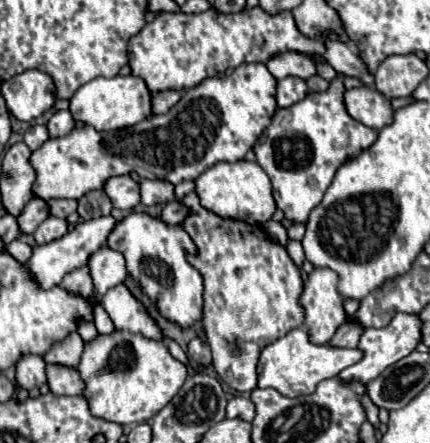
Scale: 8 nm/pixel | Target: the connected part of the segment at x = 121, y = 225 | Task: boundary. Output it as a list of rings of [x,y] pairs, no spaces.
[[[133,212],[117,222],[117,228],[109,234],[107,246],[125,256],[129,274],[143,286],[143,292],[157,300],[163,316],[185,328],[201,320],[203,278],[185,258],[185,252],[195,252],[195,248],[181,226],[167,226],[149,214]]]

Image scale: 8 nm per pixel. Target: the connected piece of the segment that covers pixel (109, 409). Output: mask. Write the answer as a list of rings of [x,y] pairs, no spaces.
[[[117,330],[109,336],[99,334],[97,340],[89,342],[77,370],[85,380],[83,396],[89,400],[93,416],[117,422],[121,426],[151,420],[169,404],[187,378],[185,364],[175,360],[163,342],[125,330]]]

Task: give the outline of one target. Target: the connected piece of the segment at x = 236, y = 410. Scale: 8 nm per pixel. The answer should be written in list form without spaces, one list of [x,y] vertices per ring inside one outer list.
[[[235,396],[227,404],[227,418],[241,418],[241,420],[251,422],[255,418],[255,404],[249,398]]]

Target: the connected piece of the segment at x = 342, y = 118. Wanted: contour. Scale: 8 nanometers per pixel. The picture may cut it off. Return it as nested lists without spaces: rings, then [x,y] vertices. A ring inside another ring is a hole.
[[[337,74],[325,92],[309,92],[297,104],[277,110],[271,126],[253,146],[257,164],[261,164],[273,182],[277,206],[285,212],[285,218],[293,222],[307,222],[311,210],[321,204],[325,188],[329,188],[337,168],[359,156],[377,140],[377,130],[367,128],[349,116],[343,98],[343,78],[343,74]],[[311,178],[317,180],[317,186],[307,184]]]

